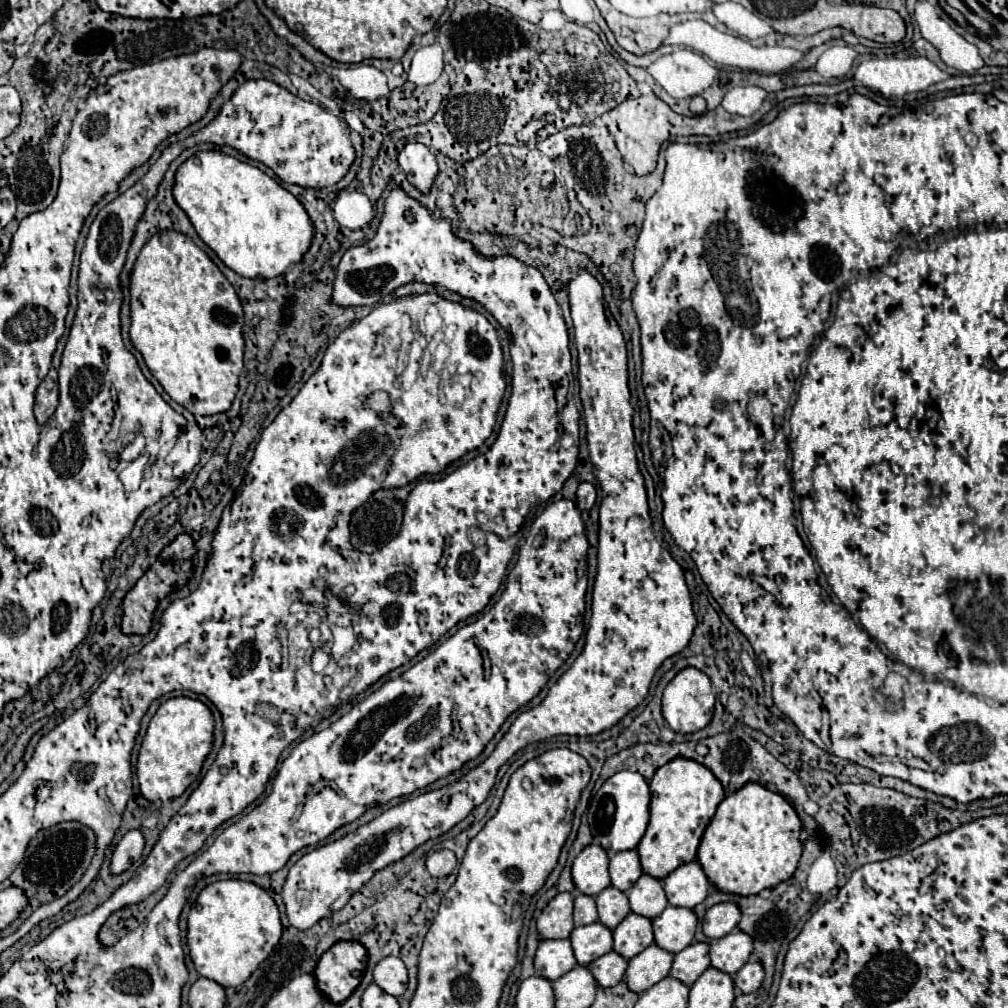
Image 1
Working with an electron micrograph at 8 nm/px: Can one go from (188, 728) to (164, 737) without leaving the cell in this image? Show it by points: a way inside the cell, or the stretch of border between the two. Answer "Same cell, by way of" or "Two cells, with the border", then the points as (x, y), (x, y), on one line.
Same cell, by way of (178, 738)

